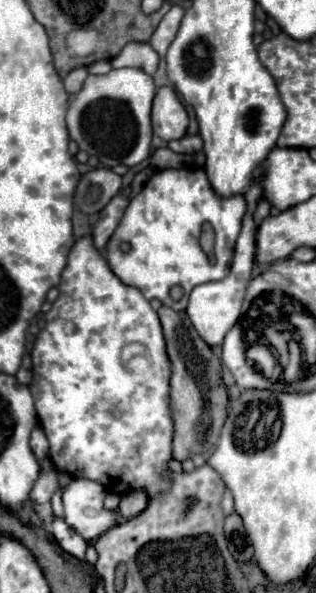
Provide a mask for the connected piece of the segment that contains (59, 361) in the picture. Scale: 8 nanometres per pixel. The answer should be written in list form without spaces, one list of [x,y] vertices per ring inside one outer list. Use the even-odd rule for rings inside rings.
[[[83,237],[79,239],[67,259],[67,265],[61,273],[61,281],[59,281],[59,297],[53,303],[51,311],[45,315],[45,329],[37,335],[37,341],[33,345],[31,351],[31,359],[33,359],[33,381],[29,383],[31,395],[35,399],[35,409],[41,421],[41,427],[49,439],[49,457],[55,463],[55,467],[59,471],[65,471],[73,477],[85,477],[91,481],[101,483],[103,487],[107,487],[107,491],[113,493],[127,493],[129,489],[145,489],[147,495],[155,495],[159,491],[167,489],[167,483],[161,479],[161,473],[169,469],[169,459],[171,459],[171,435],[173,435],[173,423],[171,423],[171,411],[169,411],[169,377],[171,377],[171,367],[167,363],[167,351],[165,351],[165,339],[163,339],[163,331],[161,331],[161,323],[157,313],[151,309],[149,301],[143,299],[141,291],[135,287],[127,287],[125,283],[121,283],[115,273],[107,267],[107,261],[101,257],[101,253],[93,247],[91,237]],[[129,343],[141,343],[145,347],[143,355],[137,355],[133,359],[129,359],[127,363],[121,361],[121,349]]]

